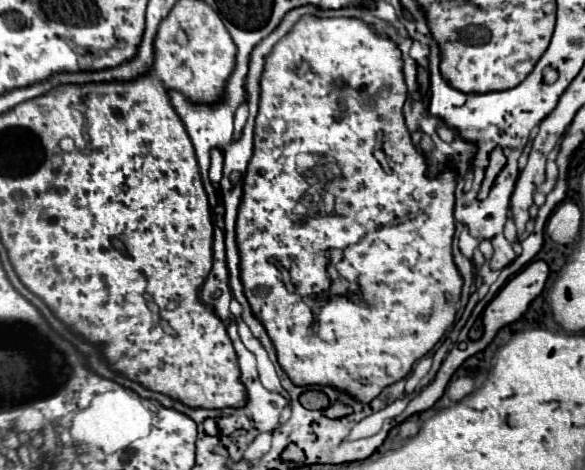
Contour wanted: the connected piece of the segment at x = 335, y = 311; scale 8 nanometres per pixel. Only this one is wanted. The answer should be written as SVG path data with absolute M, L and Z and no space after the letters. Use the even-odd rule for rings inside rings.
M305 16L301 18L295 28L283 36L273 52L267 56L265 70L261 76L261 102L259 102L259 114L255 120L255 150L253 158L249 160L247 176L243 182L243 202L239 208L237 216L237 246L239 246L239 256L241 256L241 280L245 288L245 296L251 304L253 314L261 320L265 326L271 342L275 344L277 350L277 360L285 374L295 382L295 384L327 384L335 386L353 395L363 404L369 404L376 398L385 386L405 378L411 372L411 366L415 360L425 356L433 346L441 340L441 336L447 332L447 328L455 320L455 304L459 302L461 296L461 286L463 280L453 264L453 254L451 254L451 242L453 242L453 232L455 232L455 218L453 218L453 206L455 206L455 180L457 174L451 172L451 164L447 164L447 170L443 170L443 176L439 180L429 180L425 176L427 172L427 160L425 156L411 144L411 136L407 132L405 120L403 120L403 104L407 98L407 86L403 80L403 62L401 62L401 52L397 44L389 38L381 38L373 32L371 26L357 18L315 18L315 16ZM279 126L285 130L279 132ZM383 130L383 150L389 160L389 172L381 168L377 158L373 156L375 148L375 136L377 132ZM301 152L309 154L329 154L337 160L337 166L341 168L341 178L333 180L327 184L327 192L335 196L335 212L331 216L323 218L303 218L293 212L295 204L303 196L303 192L309 188L307 180L301 178L301 174L295 168L295 156ZM331 250L341 250L341 260L337 262L339 274L349 282L355 284L357 288L349 292L349 298L345 296L333 296L327 294L325 290L331 288L331 278L329 278L329 252ZM283 268L289 272L289 286L285 284L283 278Z

